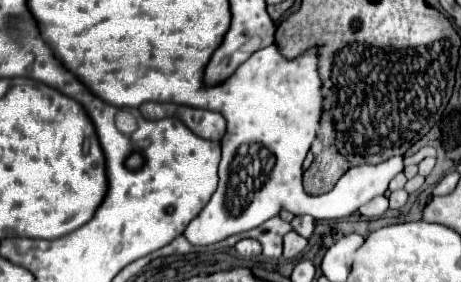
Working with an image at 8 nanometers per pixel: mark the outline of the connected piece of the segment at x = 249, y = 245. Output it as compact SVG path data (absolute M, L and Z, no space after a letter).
M242 239L236 243L236 251L240 257L256 257L262 253L262 245L256 239Z

